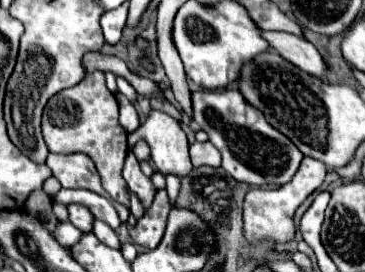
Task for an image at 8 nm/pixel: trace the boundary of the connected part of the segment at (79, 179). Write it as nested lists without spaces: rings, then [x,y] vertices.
[[[49,153],[47,167],[53,171],[53,175],[61,181],[63,187],[71,187],[71,189],[81,187],[81,189],[89,189],[89,191],[95,191],[97,195],[111,199],[109,193],[101,187],[101,177],[95,169],[95,163],[87,155]]]

